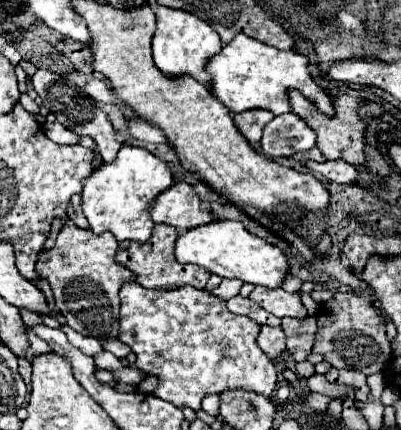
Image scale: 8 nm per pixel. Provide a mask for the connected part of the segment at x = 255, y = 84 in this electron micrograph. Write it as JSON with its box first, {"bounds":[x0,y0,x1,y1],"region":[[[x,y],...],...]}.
{"bounds":[206,35,332,115],"region":[[[236,35],[228,45],[222,47],[220,53],[212,55],[206,61],[206,73],[210,75],[212,93],[232,111],[248,111],[248,109],[268,109],[274,115],[282,115],[290,111],[286,89],[298,89],[304,97],[308,97],[316,107],[324,113],[332,113],[330,97],[312,81],[308,73],[308,59],[298,51],[280,51],[270,45],[264,45],[248,35]]]}

